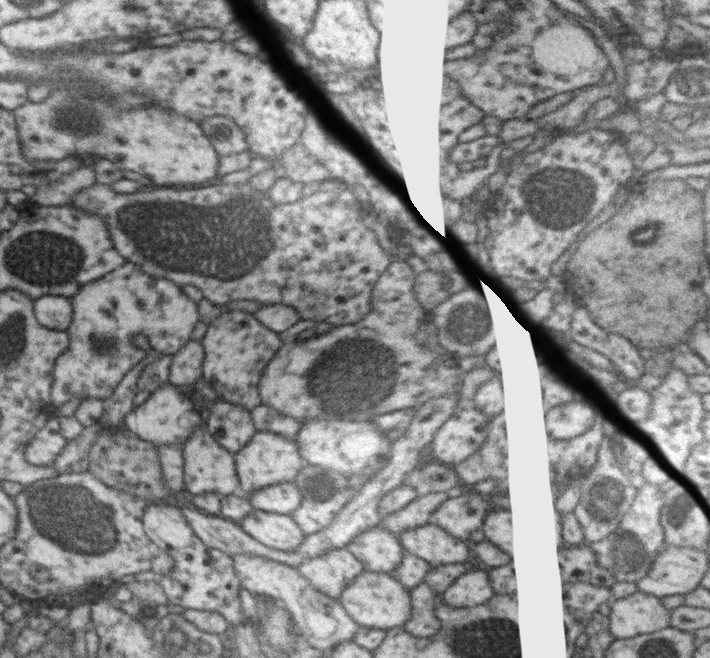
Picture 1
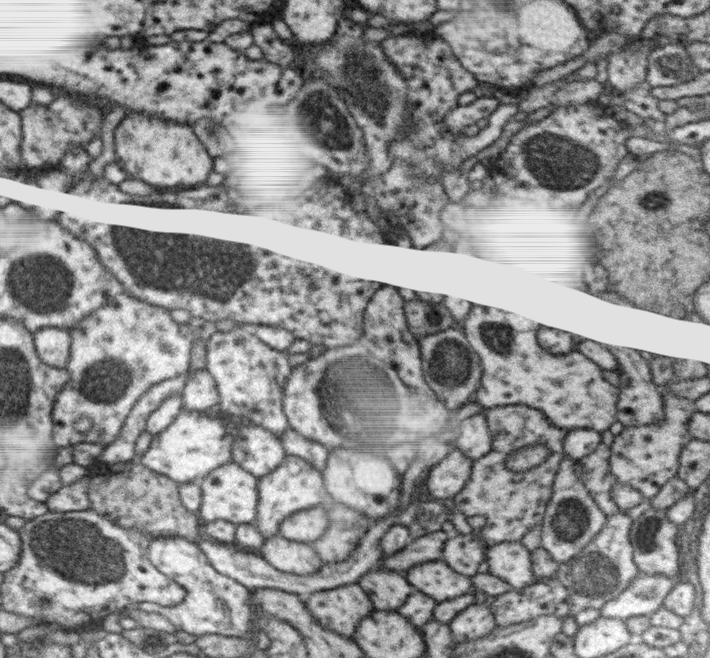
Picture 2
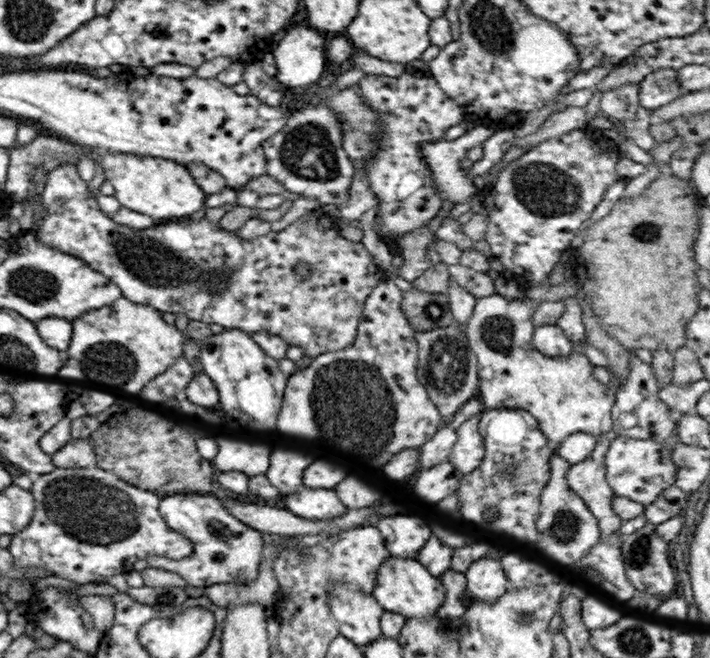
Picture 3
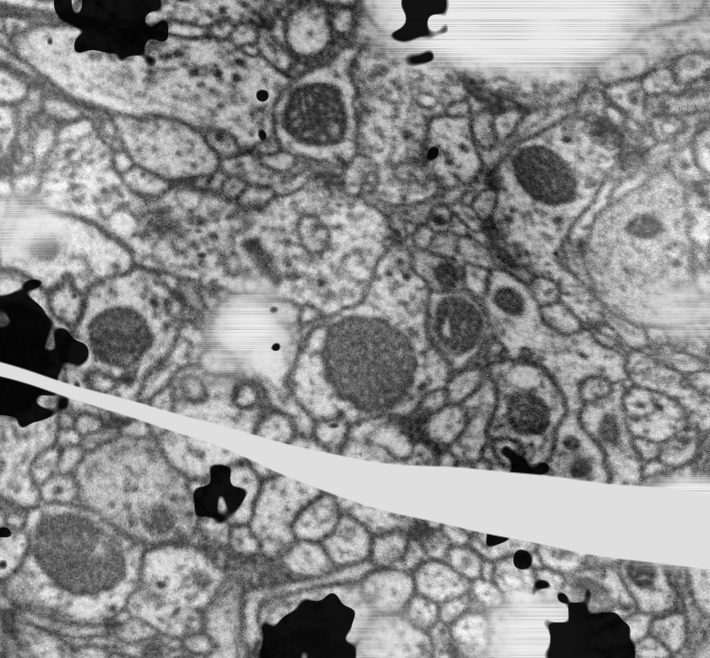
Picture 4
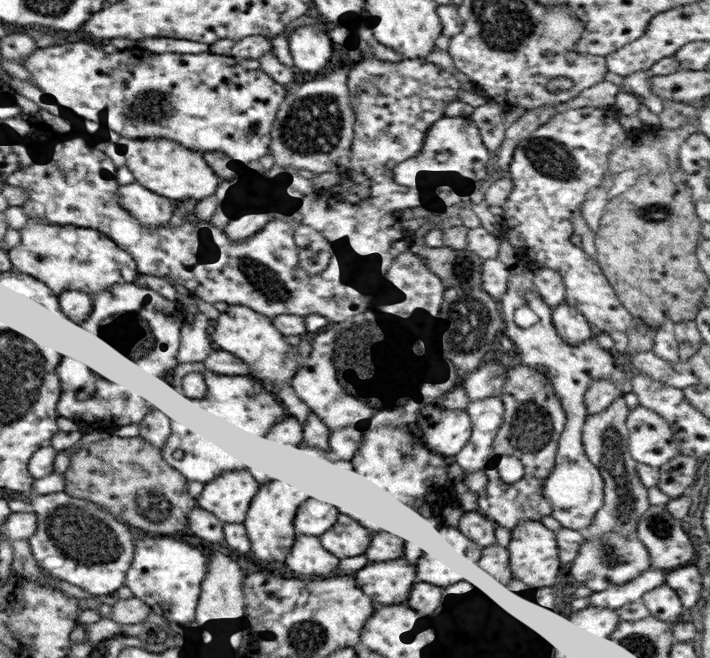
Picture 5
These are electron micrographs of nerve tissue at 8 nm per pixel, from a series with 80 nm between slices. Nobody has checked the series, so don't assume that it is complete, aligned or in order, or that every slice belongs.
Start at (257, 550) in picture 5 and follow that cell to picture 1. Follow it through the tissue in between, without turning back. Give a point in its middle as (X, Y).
(269, 459)

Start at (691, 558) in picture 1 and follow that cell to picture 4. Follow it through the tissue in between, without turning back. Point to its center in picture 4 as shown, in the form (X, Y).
(636, 627)

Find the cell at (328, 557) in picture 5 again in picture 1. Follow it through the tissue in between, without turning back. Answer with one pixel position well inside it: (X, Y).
(278, 531)

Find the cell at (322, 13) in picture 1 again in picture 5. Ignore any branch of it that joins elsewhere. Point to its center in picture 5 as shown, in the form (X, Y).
(406, 22)

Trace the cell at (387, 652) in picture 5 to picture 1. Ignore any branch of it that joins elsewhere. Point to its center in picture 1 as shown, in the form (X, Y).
(374, 602)

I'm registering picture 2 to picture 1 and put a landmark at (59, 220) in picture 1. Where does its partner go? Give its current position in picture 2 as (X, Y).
(61, 238)

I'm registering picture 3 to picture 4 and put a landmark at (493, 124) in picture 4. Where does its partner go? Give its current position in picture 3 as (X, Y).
(487, 145)

